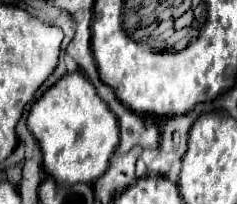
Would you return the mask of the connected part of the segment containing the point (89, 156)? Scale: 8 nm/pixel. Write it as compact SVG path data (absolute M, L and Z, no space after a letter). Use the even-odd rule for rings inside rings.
M80 73L60 77L30 109L28 129L38 139L46 171L60 185L94 183L108 169L108 161L118 147L118 121L100 101L94 85Z

